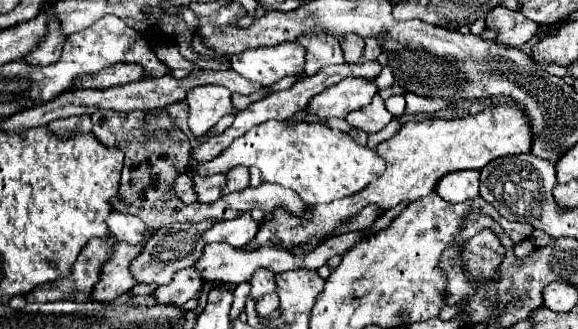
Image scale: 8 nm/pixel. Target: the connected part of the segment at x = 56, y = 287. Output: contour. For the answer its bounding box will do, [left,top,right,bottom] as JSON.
[26,235,116,303]

